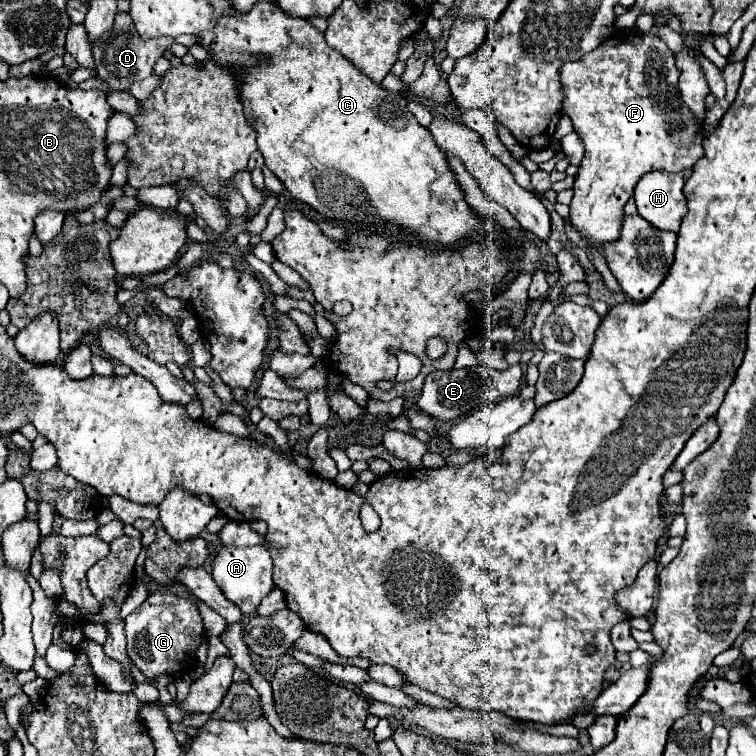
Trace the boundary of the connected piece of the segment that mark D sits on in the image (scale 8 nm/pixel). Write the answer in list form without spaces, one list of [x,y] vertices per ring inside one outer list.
[[[118,12],[116,14],[116,22],[114,28],[110,32],[106,32],[94,46],[92,46],[92,54],[94,54],[94,62],[96,62],[96,70],[98,76],[108,82],[114,90],[122,90],[128,92],[130,84],[140,82],[144,78],[148,78],[154,70],[154,64],[158,58],[164,56],[164,50],[168,50],[174,44],[172,38],[154,38],[154,40],[142,40],[132,22],[130,16],[126,12]]]

